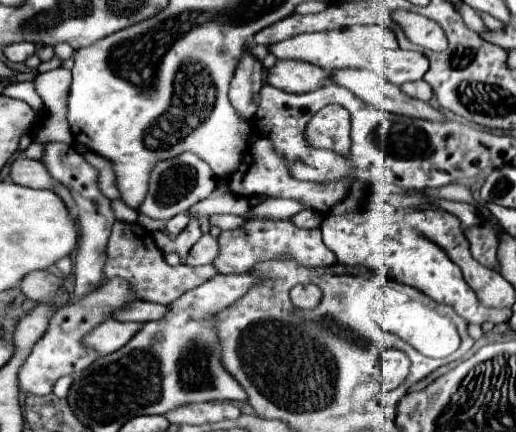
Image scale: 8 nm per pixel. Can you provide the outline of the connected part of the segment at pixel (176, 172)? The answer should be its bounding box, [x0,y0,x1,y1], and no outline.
[137,152,217,220]

